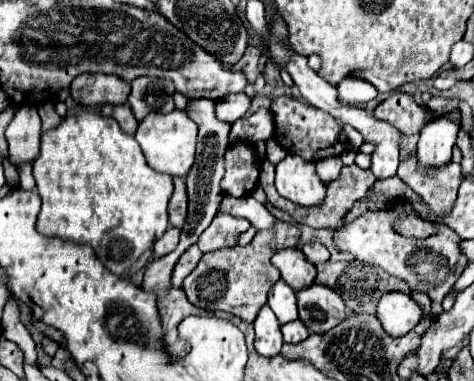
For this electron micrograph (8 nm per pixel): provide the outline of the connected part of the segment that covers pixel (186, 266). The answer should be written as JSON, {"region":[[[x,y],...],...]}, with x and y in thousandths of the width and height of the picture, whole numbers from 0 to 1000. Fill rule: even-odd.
{"region":[[[407,643],[403,654],[395,654],[395,659],[378,675],[378,685],[373,685],[369,706],[365,706],[365,748],[369,748],[369,753],[382,753],[386,732],[416,701],[416,690],[420,690],[424,675],[428,675],[428,664],[420,659],[416,643]]]}

